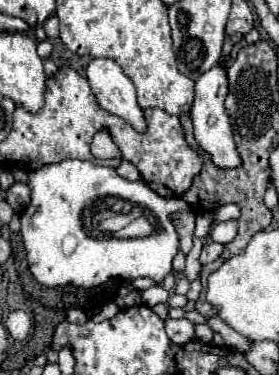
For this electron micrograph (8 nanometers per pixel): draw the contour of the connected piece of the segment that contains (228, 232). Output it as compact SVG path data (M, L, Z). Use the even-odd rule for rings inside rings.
M235 220L217 224L213 230L213 242L219 242L219 244L229 244L235 236L237 236L237 222Z

